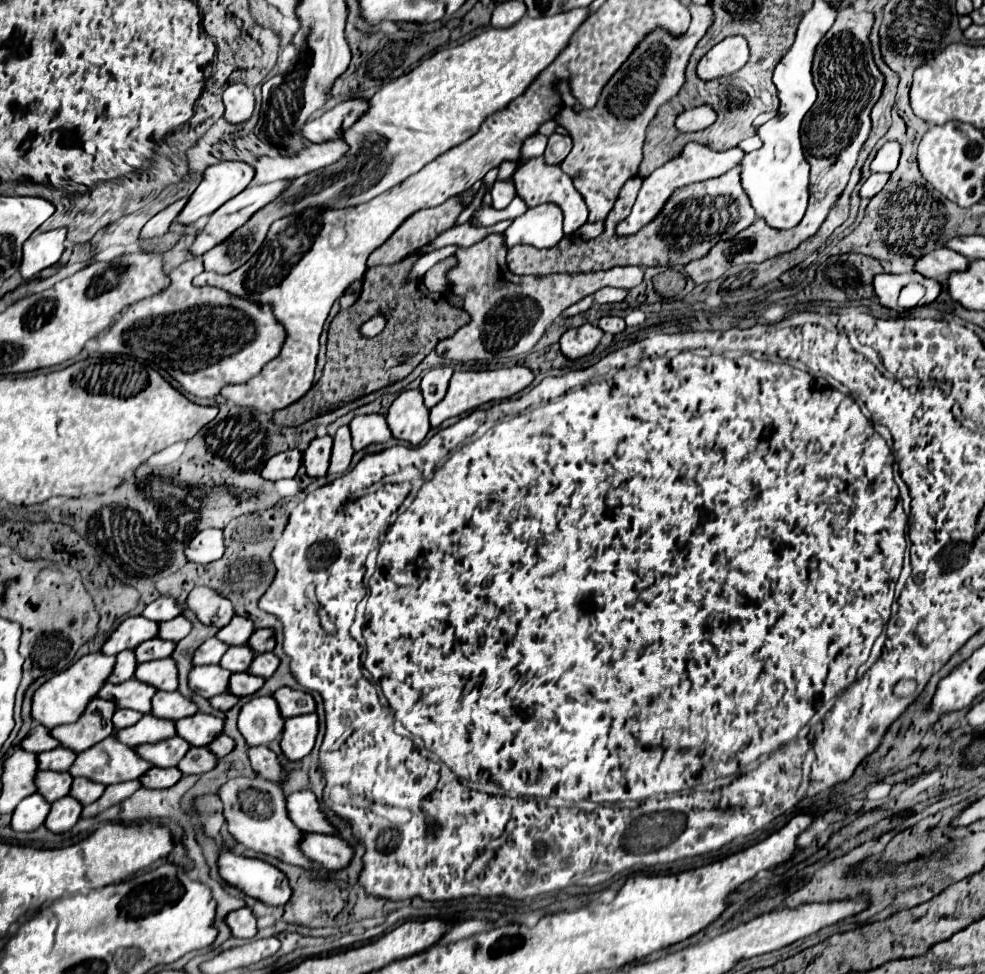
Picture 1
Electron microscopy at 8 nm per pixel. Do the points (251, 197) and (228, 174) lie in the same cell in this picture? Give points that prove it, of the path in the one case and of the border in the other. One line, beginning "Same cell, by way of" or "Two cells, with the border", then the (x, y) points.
Two cells, with the border (214, 212), (221, 208), (228, 200), (234, 199), (234, 196), (240, 195), (240, 192), (243, 192), (253, 183)

